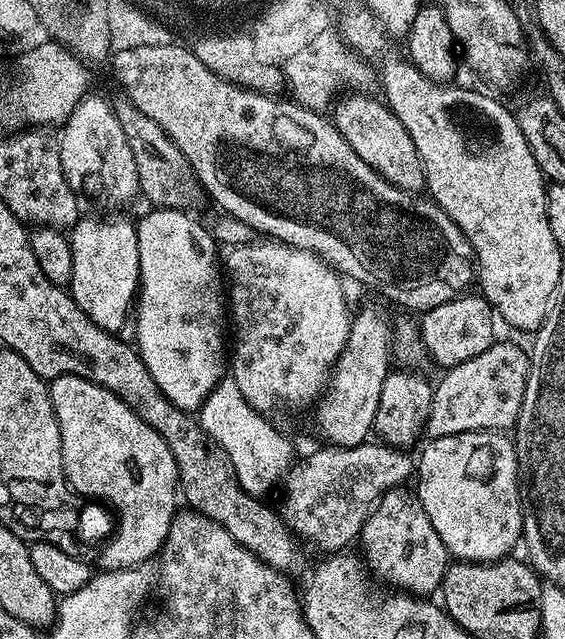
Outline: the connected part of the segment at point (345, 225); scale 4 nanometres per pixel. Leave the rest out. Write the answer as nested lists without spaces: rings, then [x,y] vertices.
[[[177,42],[169,45],[139,45],[135,47],[125,46],[121,53],[114,55],[111,60],[113,72],[117,75],[120,91],[126,92],[131,98],[135,107],[143,112],[154,122],[159,122],[159,126],[169,137],[175,146],[187,158],[189,169],[192,170],[194,177],[205,192],[218,204],[220,211],[226,216],[234,216],[239,222],[245,223],[254,229],[257,234],[265,238],[272,238],[281,241],[282,244],[290,244],[292,248],[302,248],[308,252],[313,252],[320,256],[326,264],[329,264],[342,277],[350,276],[353,280],[358,280],[361,284],[366,284],[369,288],[374,288],[381,296],[386,296],[393,304],[398,304],[401,308],[410,308],[414,314],[420,314],[431,310],[435,306],[443,306],[443,302],[451,302],[455,297],[462,295],[465,288],[475,280],[475,261],[473,259],[473,247],[469,244],[469,239],[461,233],[459,226],[451,222],[449,215],[433,203],[432,199],[426,198],[421,194],[404,192],[402,188],[396,188],[391,182],[387,182],[378,176],[351,146],[339,134],[339,130],[333,125],[332,119],[326,118],[320,111],[313,111],[303,107],[303,105],[286,98],[281,100],[277,96],[264,96],[261,92],[250,92],[247,88],[240,88],[238,84],[227,82],[219,78],[203,62],[199,62],[197,55],[188,47],[180,48]]]

